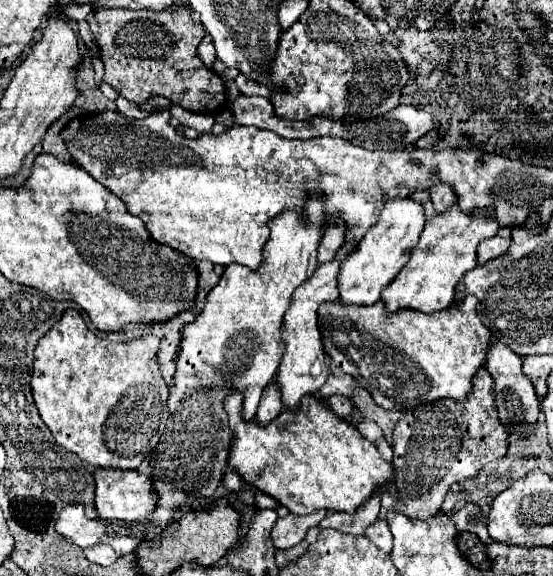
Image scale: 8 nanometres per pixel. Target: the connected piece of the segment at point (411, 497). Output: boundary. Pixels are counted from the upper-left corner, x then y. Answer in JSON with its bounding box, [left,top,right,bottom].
[380,369,508,521]

